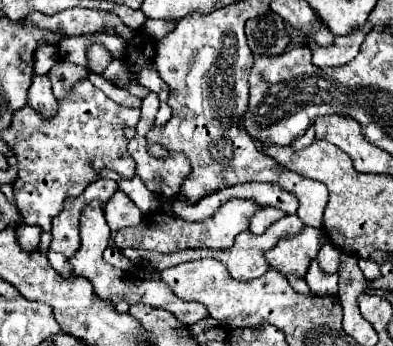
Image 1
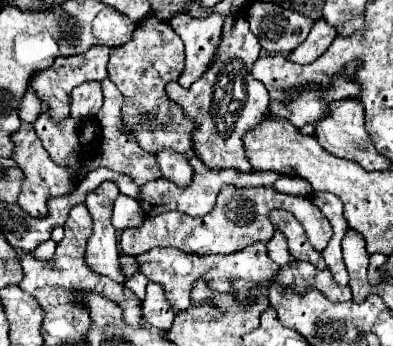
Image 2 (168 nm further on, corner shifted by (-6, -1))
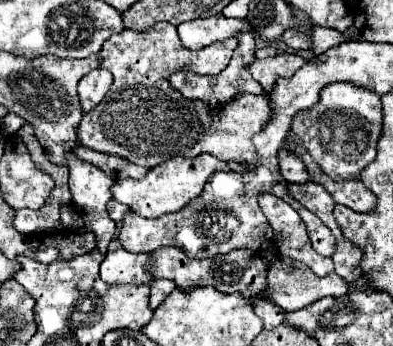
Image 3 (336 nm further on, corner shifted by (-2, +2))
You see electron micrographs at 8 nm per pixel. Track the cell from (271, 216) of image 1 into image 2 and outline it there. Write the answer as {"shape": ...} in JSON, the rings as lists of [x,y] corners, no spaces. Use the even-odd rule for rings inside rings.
{"shape":[[[274,228],[274,236],[272,236],[272,240],[268,242],[268,254],[270,254],[270,258],[272,258],[278,266],[288,266],[288,264],[292,264],[294,260],[290,258],[290,252],[288,252],[288,246],[286,246],[286,242],[284,242],[284,236],[278,234],[278,232],[280,232],[280,230]]]}

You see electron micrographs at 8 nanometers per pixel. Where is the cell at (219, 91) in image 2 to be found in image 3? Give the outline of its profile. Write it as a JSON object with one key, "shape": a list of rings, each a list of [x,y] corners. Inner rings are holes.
{"shape":[[[244,33],[244,35],[236,35],[236,37],[238,37],[240,43],[234,49],[230,65],[220,75],[212,75],[212,77],[204,79],[204,75],[198,75],[198,73],[192,73],[192,71],[178,71],[178,73],[174,73],[170,77],[172,87],[176,87],[188,99],[202,99],[202,101],[206,101],[212,111],[216,109],[216,105],[234,99],[238,93],[256,93],[256,95],[264,93],[264,89],[250,75],[250,63],[254,61],[254,51],[256,51],[255,35]]]}

